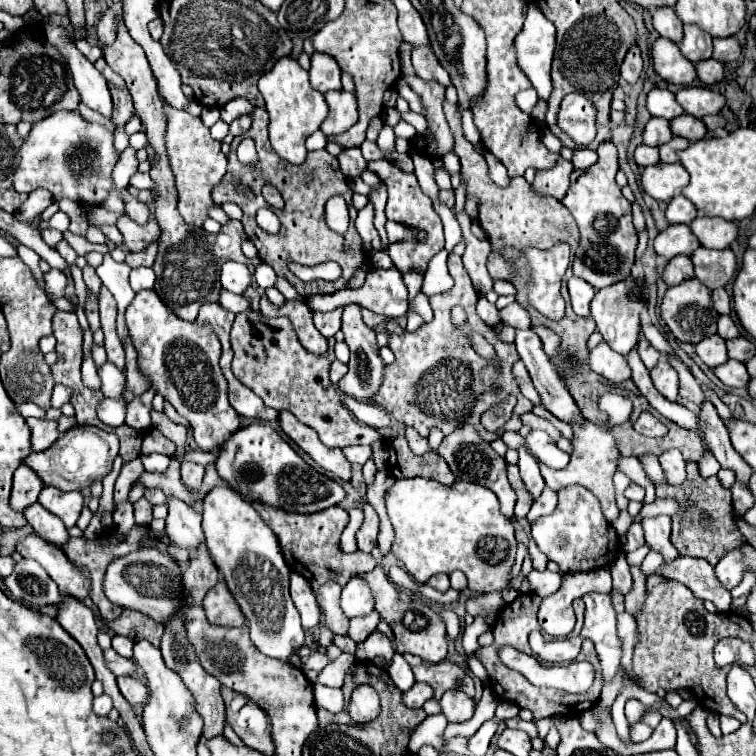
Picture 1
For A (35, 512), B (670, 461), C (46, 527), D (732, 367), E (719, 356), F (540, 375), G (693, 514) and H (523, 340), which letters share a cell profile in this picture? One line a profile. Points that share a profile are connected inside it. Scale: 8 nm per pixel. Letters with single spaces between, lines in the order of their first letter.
A C
B
D
E
F H
G

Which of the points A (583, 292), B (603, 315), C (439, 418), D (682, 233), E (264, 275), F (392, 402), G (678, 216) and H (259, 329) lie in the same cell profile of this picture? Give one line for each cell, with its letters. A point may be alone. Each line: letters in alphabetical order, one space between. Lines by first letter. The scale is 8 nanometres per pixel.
A
B
C F
D
E
G
H

